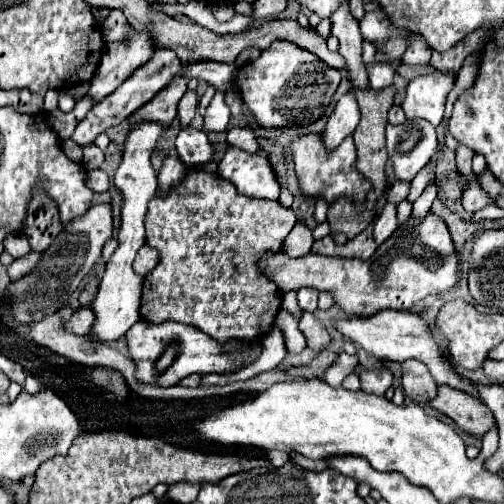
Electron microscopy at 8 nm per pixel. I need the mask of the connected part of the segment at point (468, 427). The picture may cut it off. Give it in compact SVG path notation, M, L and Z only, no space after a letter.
M437 386L437 396L429 402L429 406L449 416L461 430L473 436L483 436L483 432L487 432L495 424L495 418L485 404L449 386Z

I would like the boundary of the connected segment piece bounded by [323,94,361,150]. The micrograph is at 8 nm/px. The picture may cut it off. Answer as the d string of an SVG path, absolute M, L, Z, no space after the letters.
M345 94L337 102L333 114L327 120L327 126L325 126L325 132L323 132L325 148L333 150L345 140L345 136L353 134L353 130L359 124L359 118L361 118L361 114L359 114L359 106L357 106L355 96L353 94Z

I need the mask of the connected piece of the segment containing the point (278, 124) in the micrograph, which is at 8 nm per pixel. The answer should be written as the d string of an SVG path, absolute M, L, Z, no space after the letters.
M275 40L263 54L247 64L245 70L237 70L235 90L241 94L241 100L247 104L255 116L257 126L261 128L287 128L287 126L307 126L319 120L337 86L341 74L339 70L321 62L315 54L285 42Z

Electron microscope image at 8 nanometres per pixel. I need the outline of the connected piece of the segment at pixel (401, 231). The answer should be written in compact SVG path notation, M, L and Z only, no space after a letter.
M431 212L421 222L409 218L369 260L331 258L315 252L291 258L281 252L273 256L265 254L261 264L265 266L263 272L281 288L281 292L313 286L319 292L329 292L347 316L373 316L387 308L409 310L411 304L423 300L427 294L449 290L459 280L459 260L449 228Z

